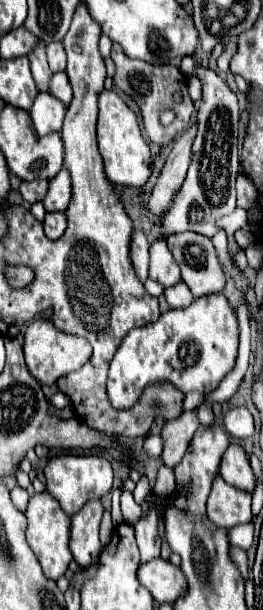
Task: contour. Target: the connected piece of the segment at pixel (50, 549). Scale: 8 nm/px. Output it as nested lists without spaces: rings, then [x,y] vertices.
[[[47,492],[33,494],[29,498],[25,516],[27,516],[27,542],[33,548],[37,560],[43,568],[43,574],[51,580],[61,578],[69,570],[69,562],[73,560],[73,554],[69,550],[69,524],[71,524],[69,516],[63,514],[59,502],[53,496],[49,496]]]

